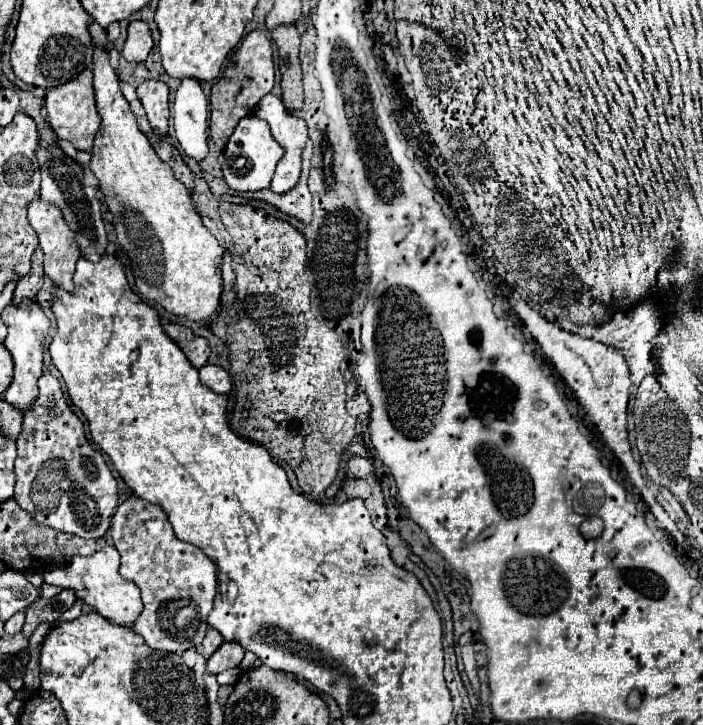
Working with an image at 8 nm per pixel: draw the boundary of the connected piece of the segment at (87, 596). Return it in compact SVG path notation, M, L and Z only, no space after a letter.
M104 546L102 550L94 552L92 556L76 556L66 568L54 568L50 572L44 572L44 582L58 586L58 588L72 588L76 592L76 598L86 604L92 606L98 614L102 614L104 618L108 618L112 624L120 624L120 626L132 626L132 622L138 618L138 614L142 612L142 600L140 600L140 588L130 582L124 580L118 574L118 566L120 566L120 554L114 546Z

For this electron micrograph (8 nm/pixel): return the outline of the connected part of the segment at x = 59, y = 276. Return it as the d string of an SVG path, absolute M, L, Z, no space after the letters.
M36 200L36 202L30 202L30 206L28 206L28 222L40 238L40 248L44 250L44 272L46 272L46 276L54 282L54 286L60 286L66 292L72 292L74 290L72 276L74 276L76 262L80 258L80 252L74 244L74 232L68 228L62 212L56 206L46 204L44 200Z

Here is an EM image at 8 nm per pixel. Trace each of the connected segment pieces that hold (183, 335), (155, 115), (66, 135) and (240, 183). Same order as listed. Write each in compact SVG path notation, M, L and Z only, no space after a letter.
M166 324L164 326L166 334L178 344L178 348L186 354L190 364L194 368L202 368L210 356L210 344L204 336L196 336L188 326L184 324Z
M144 80L138 88L138 98L146 110L146 116L156 134L168 132L168 86L160 80Z
M92 70L82 72L70 84L62 84L58 88L50 88L46 92L46 102L48 110L48 122L54 134L60 140L68 140L74 144L76 150L92 150L92 140L100 128L100 114L96 112L94 104L94 88L92 88Z
M258 116L242 118L242 122L238 122L234 134L228 138L222 158L220 158L226 184L236 192L254 192L254 190L268 188L268 184L274 176L274 168L276 168L278 160L282 158L282 152L284 152L282 146L272 138L270 128L266 126L264 120L260 120Z

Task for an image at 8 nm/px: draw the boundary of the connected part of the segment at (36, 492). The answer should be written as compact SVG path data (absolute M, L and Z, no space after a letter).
M50 372L38 380L40 394L34 408L24 412L22 432L18 434L16 458L16 494L14 500L30 512L38 524L80 538L100 538L110 526L118 504L116 478L106 466L102 454L90 446L84 424L66 404L62 386Z

